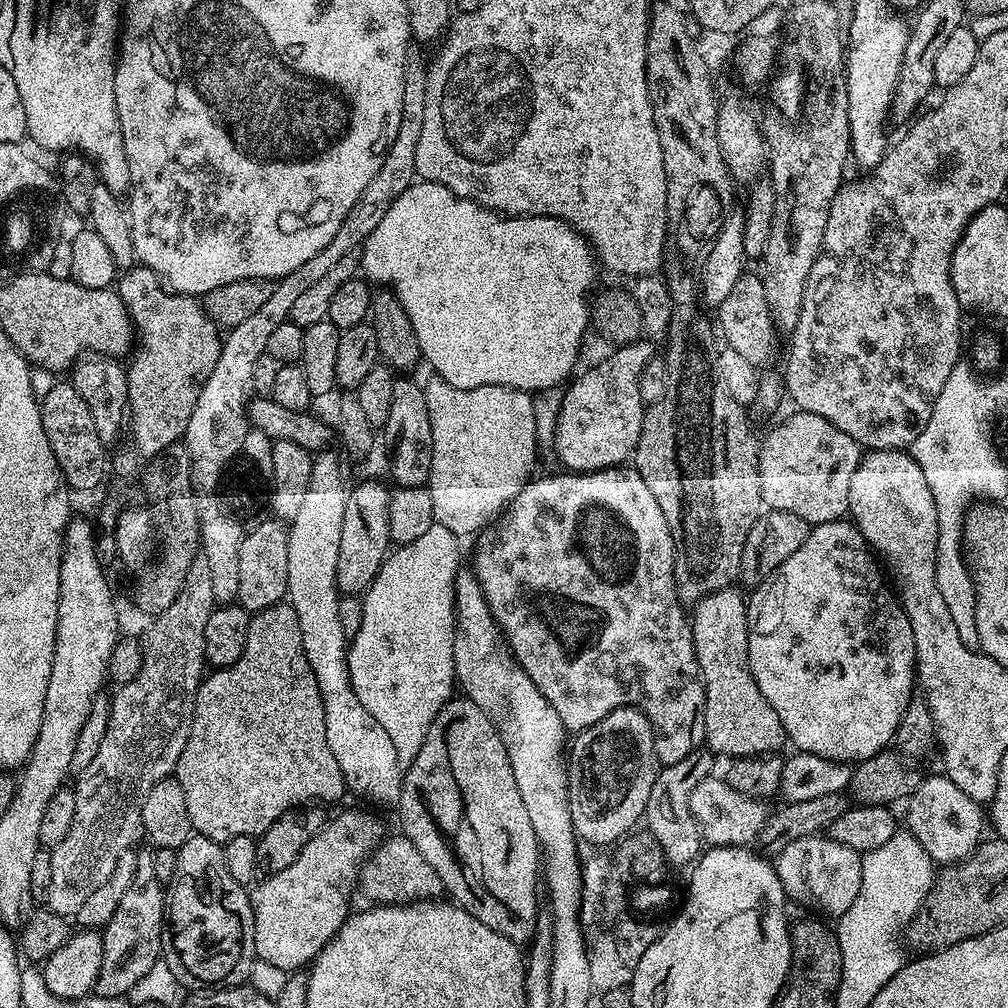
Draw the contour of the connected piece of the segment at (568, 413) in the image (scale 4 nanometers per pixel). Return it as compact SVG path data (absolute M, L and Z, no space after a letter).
M635 344L617 347L605 360L600 360L593 368L586 369L580 377L577 375L563 389L564 398L559 400L556 414L554 445L556 444L557 458L568 467L565 469L569 473L603 472L605 469L623 465L627 461L624 459L627 456L629 459L635 453L646 411L644 399L638 390L638 377L642 371L640 360L644 360L644 348L638 348Z

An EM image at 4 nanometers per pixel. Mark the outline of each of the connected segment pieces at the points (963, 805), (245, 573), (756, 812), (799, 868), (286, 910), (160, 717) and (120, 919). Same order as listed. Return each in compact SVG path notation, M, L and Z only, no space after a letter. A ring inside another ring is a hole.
M943 774L937 776L925 775L919 786L907 797L908 824L907 831L911 832L926 854L936 866L951 866L959 864L971 856L982 843L980 835L986 828L986 816L982 813L981 805L975 804L950 778Z
M264 518L244 534L242 550L238 550L238 594L236 600L250 614L266 610L287 597L287 567L289 529L275 518Z
M716 774L702 778L702 782L698 782L690 794L690 814L698 826L700 839L713 848L743 848L751 845L751 840L763 833L764 825L770 820L770 812L764 809L764 804L763 799L745 796L734 790L734 786Z
M827 834L787 841L777 852L780 853L774 856L776 873L782 882L784 895L791 903L793 900L809 908L812 911L809 913L832 918L839 918L854 906L854 898L858 898L858 890L862 886L861 853L834 842Z
M352 808L317 830L286 870L264 876L250 892L256 959L271 962L289 974L311 965L348 919L348 903L358 884L360 865L385 839L384 824L374 813Z
M206 570L189 571L188 575L183 577L180 593L176 596L170 607L163 609L159 613L160 617L153 622L148 630L148 634L142 640L142 659L140 668L136 673L123 681L124 684L116 693L111 693L110 703L110 722L106 730L106 738L102 738L102 746L98 746L98 755L94 758L94 762L90 762L90 766L86 766L84 772L79 773L77 784L74 784L76 793L76 807L74 809L74 826L70 826L70 834L66 834L66 838L62 838L62 842L58 842L56 848L51 849L50 855L50 890L48 891L48 899L46 901L47 911L58 914L65 918L75 917L78 910L82 910L82 905L85 904L86 898L90 898L90 894L94 894L94 890L98 890L98 886L102 886L102 882L106 882L106 878L110 878L110 873L114 871L114 866L118 863L118 858L122 858L122 854L129 851L133 847L132 843L136 840L136 835L141 835L140 819L142 818L142 802L146 798L146 794L150 794L150 790L160 780L167 780L176 771L176 763L182 754L182 750L188 741L190 734L190 726L192 725L192 715L194 714L194 706L196 705L196 691L200 688L200 681L206 675L206 661L204 659L204 635L206 634L206 618L210 618L213 608L217 607L218 601L214 598L213 587L210 586L210 574Z
M140 852L136 857L136 869L134 870L134 882L130 882L130 890L126 890L126 894L122 894L122 902L118 904L118 910L114 910L114 918L110 918L110 922L104 925L102 935L104 938L104 953L102 954L102 970L98 974L98 982L96 983L95 995L105 996L106 998L127 997L130 990L134 990L134 986L138 986L138 982L142 982L142 978L146 978L146 974L150 971L150 966L154 966L161 959L162 949L160 943L164 937L164 925L166 923L166 888L158 882L158 878L154 878L154 858L152 852Z

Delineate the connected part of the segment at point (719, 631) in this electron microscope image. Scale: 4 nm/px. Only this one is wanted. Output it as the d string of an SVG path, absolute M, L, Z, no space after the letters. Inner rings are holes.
M736 586L723 588L714 594L702 597L690 612L692 641L706 694L704 744L708 751L717 757L766 756L779 753L781 751L779 748L786 744L782 722L778 718L778 714L774 714L774 706L770 706L770 702L766 702L766 698L762 698L762 690L758 690L758 682L754 682L754 674L750 670L750 662L748 661L748 600L743 594L745 595Z

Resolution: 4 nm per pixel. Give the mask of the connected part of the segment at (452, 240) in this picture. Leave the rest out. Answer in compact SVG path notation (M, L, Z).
M420 180L411 184L406 190L402 190L398 198L394 198L390 210L382 214L382 222L378 222L378 226L374 226L372 233L364 240L360 248L360 267L363 275L373 285L387 286L396 293L398 302L402 302L402 310L406 310L410 318L410 326L414 326L421 357L426 364L428 360L429 366L434 370L432 372L450 386L472 388L497 384L526 393L538 394L538 392L546 391L547 388L558 387L559 389L573 375L572 367L580 356L580 343L584 340L584 331L589 331L590 328L588 291L596 280L598 264L588 241L565 220L559 220L557 216L501 214L490 208L484 208L478 202L466 199L465 196L454 194L454 190L436 184L432 180Z

